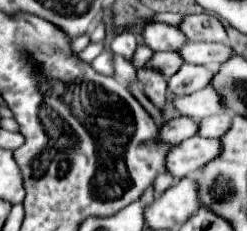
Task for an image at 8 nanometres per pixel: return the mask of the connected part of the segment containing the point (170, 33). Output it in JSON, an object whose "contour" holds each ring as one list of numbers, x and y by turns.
{"contour":[[163,22,147,24,143,30,143,38,145,38,145,44,155,52,159,52,159,50,181,50,187,44,185,34,181,30,177,30,177,26,163,24]]}

